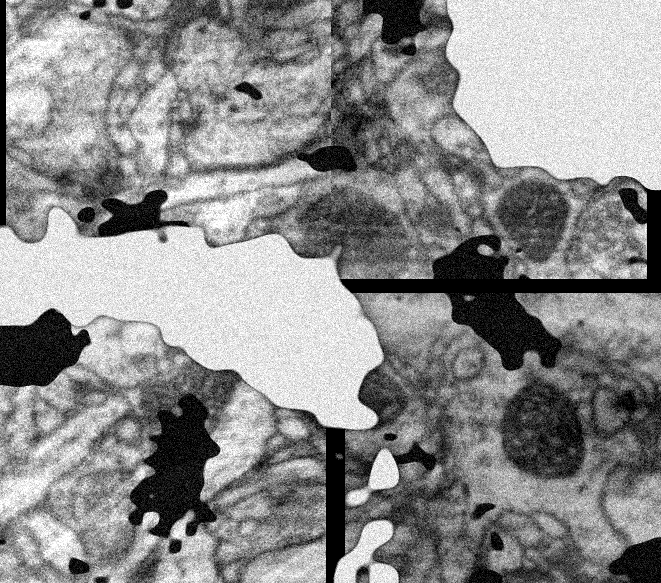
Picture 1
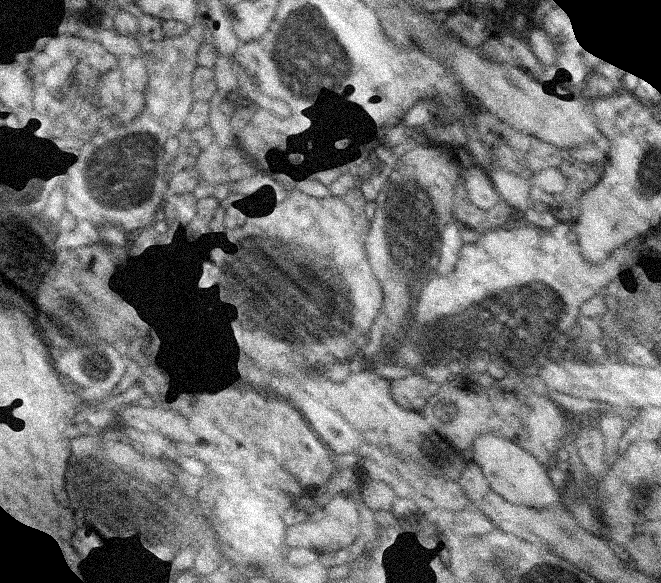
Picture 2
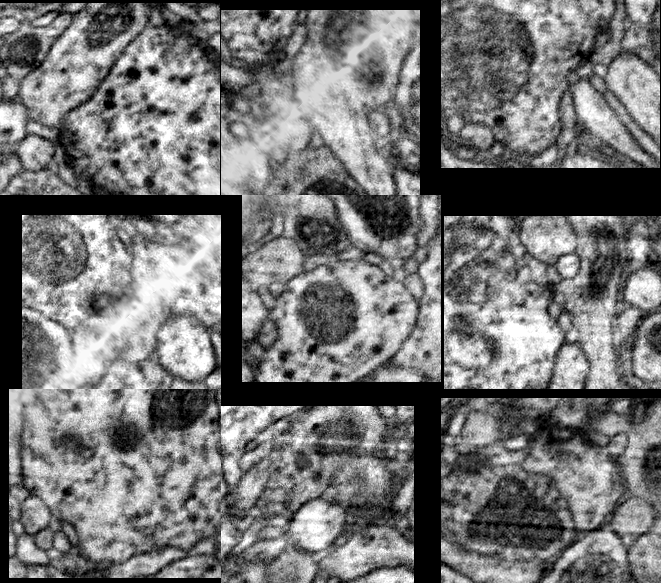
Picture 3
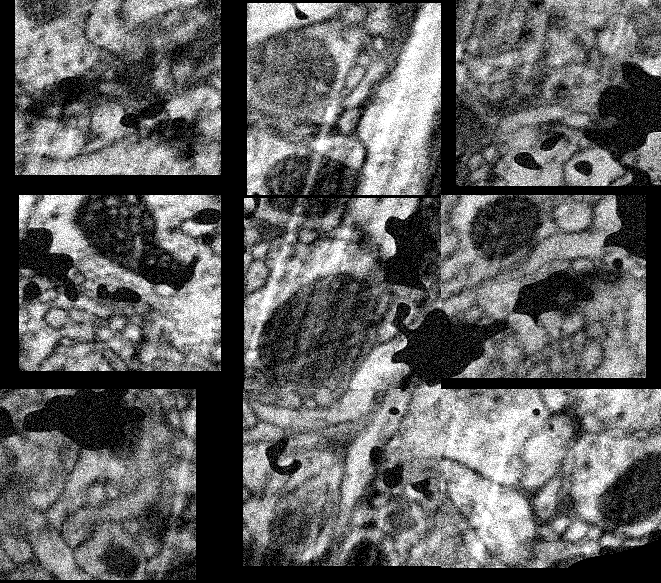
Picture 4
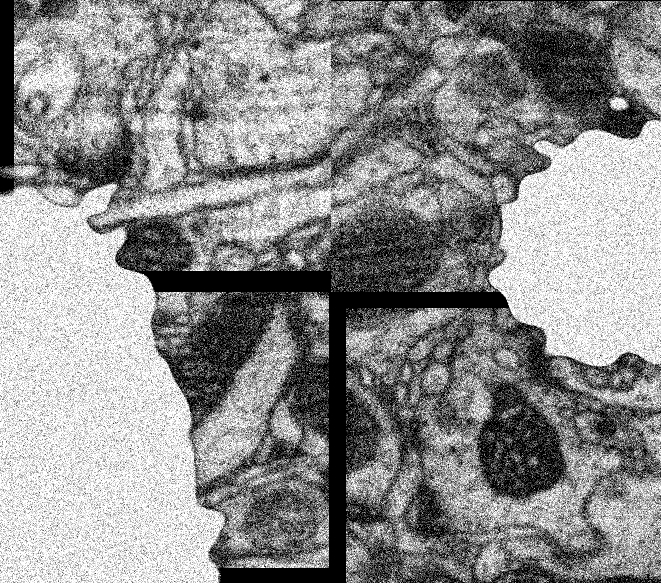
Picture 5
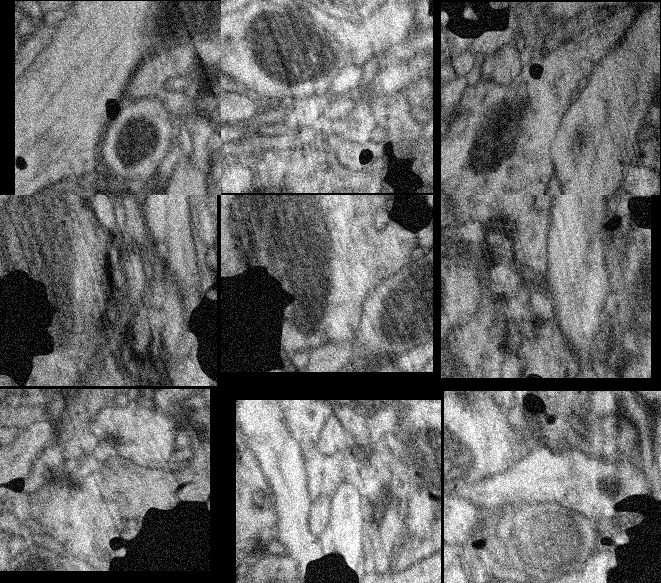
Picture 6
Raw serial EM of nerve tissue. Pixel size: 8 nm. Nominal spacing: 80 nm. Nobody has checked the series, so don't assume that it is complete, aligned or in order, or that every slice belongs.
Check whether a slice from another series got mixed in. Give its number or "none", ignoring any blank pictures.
3

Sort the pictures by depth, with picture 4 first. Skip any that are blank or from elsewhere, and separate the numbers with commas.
4, 5, 1, 2, 6

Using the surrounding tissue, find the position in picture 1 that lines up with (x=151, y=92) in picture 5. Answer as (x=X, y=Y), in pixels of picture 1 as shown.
(x=135, y=108)

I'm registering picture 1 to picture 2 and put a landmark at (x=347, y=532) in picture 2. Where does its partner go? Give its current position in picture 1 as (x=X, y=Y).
(x=142, y=124)

